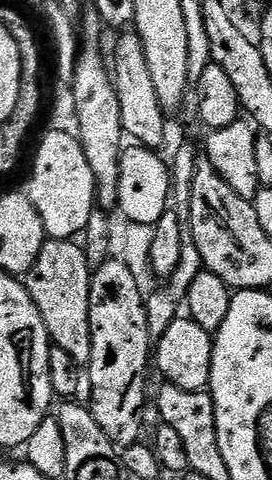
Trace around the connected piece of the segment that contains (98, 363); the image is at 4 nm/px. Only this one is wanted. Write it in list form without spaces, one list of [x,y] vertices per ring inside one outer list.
[[[108,260],[89,276],[89,331],[91,356],[87,405],[95,424],[118,448],[133,446],[142,437],[142,410],[147,403],[145,372],[151,364],[146,297],[141,295],[130,268]]]

